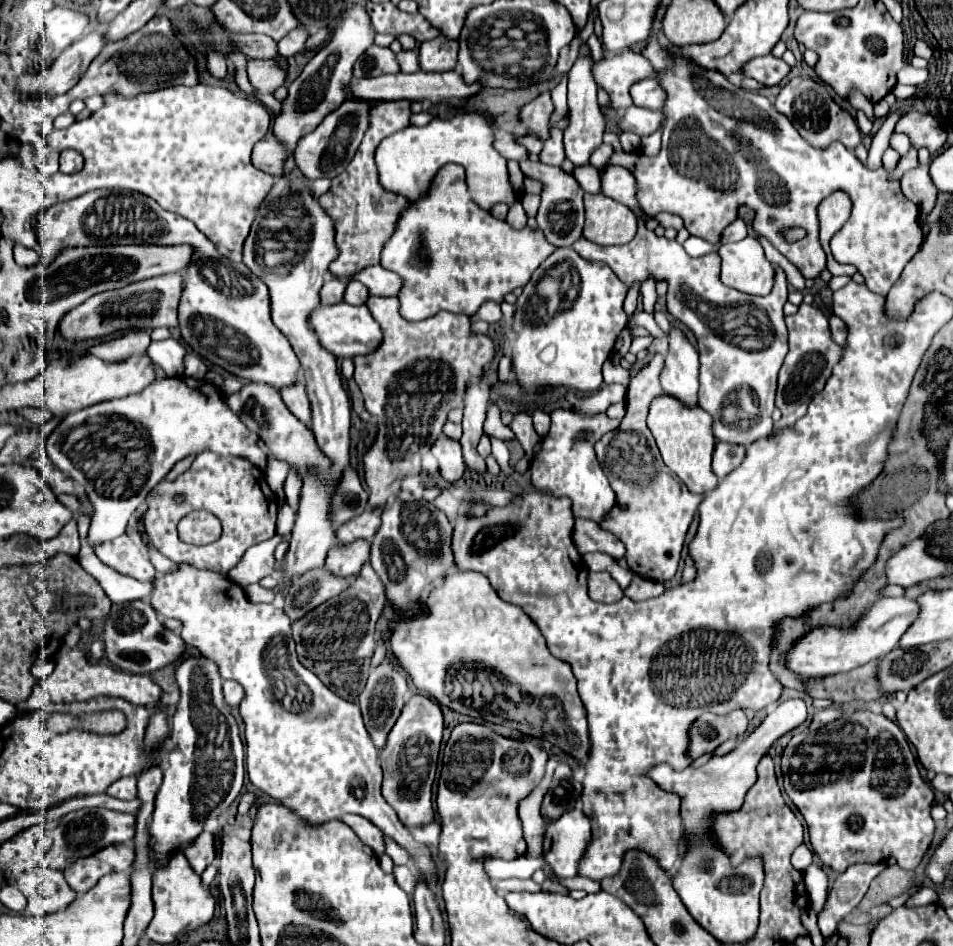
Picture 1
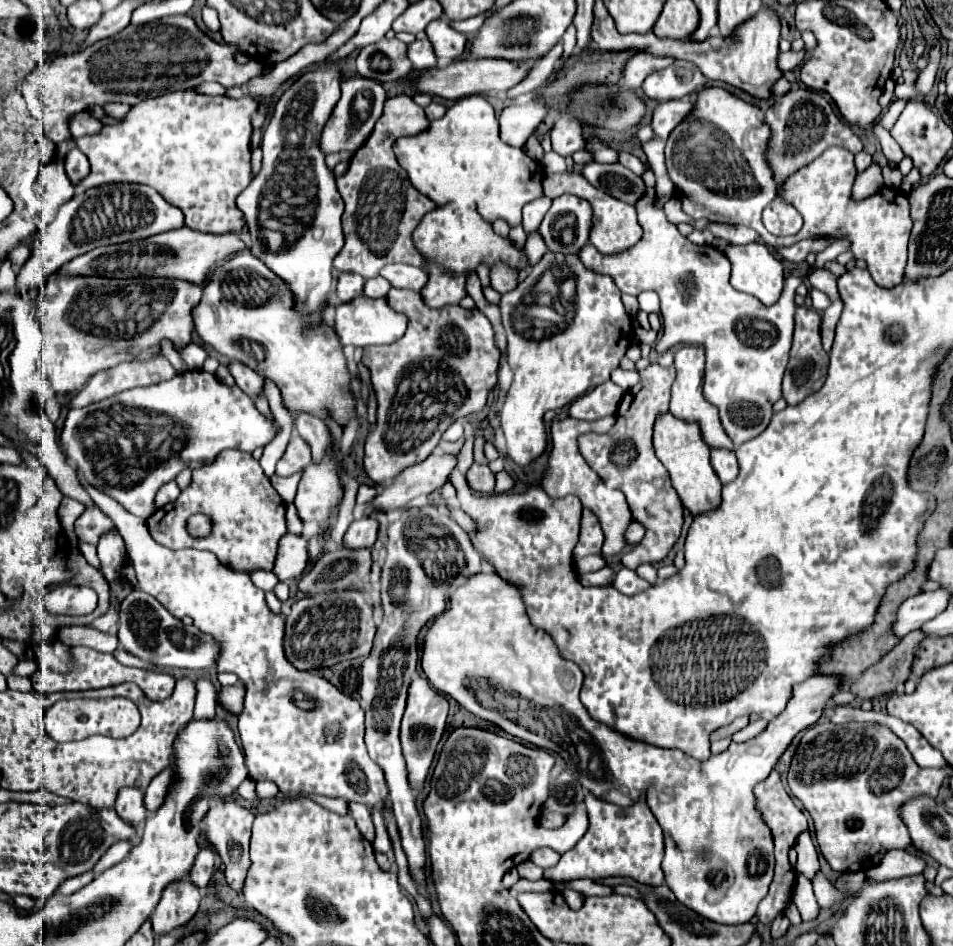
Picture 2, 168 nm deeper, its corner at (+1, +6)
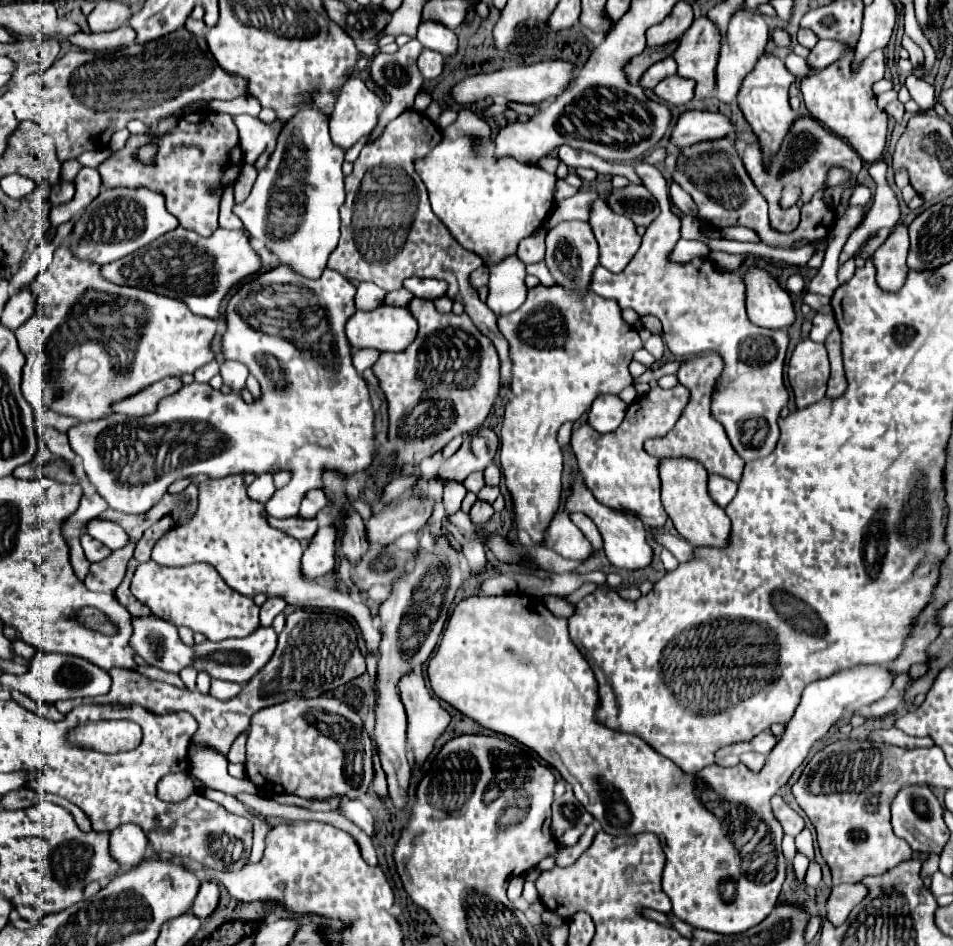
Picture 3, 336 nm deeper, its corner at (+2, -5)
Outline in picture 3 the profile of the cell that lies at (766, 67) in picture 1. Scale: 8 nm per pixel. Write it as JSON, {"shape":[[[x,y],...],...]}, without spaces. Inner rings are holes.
{"shape":[[[819,40],[817,46],[811,50],[811,54],[807,56],[807,62],[809,66],[813,66],[813,72],[823,70],[825,66],[833,64],[839,56],[843,56],[843,52],[845,52],[843,44],[833,40]]]}

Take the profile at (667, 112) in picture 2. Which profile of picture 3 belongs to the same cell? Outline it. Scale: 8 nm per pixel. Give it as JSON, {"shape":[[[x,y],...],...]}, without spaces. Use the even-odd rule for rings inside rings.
{"shape":[[[687,110],[683,114],[679,114],[677,124],[671,132],[669,144],[677,150],[693,146],[701,140],[715,140],[715,138],[723,138],[727,134],[733,134],[733,124],[721,116],[721,114],[713,114],[713,112],[701,112],[701,110]]]}

